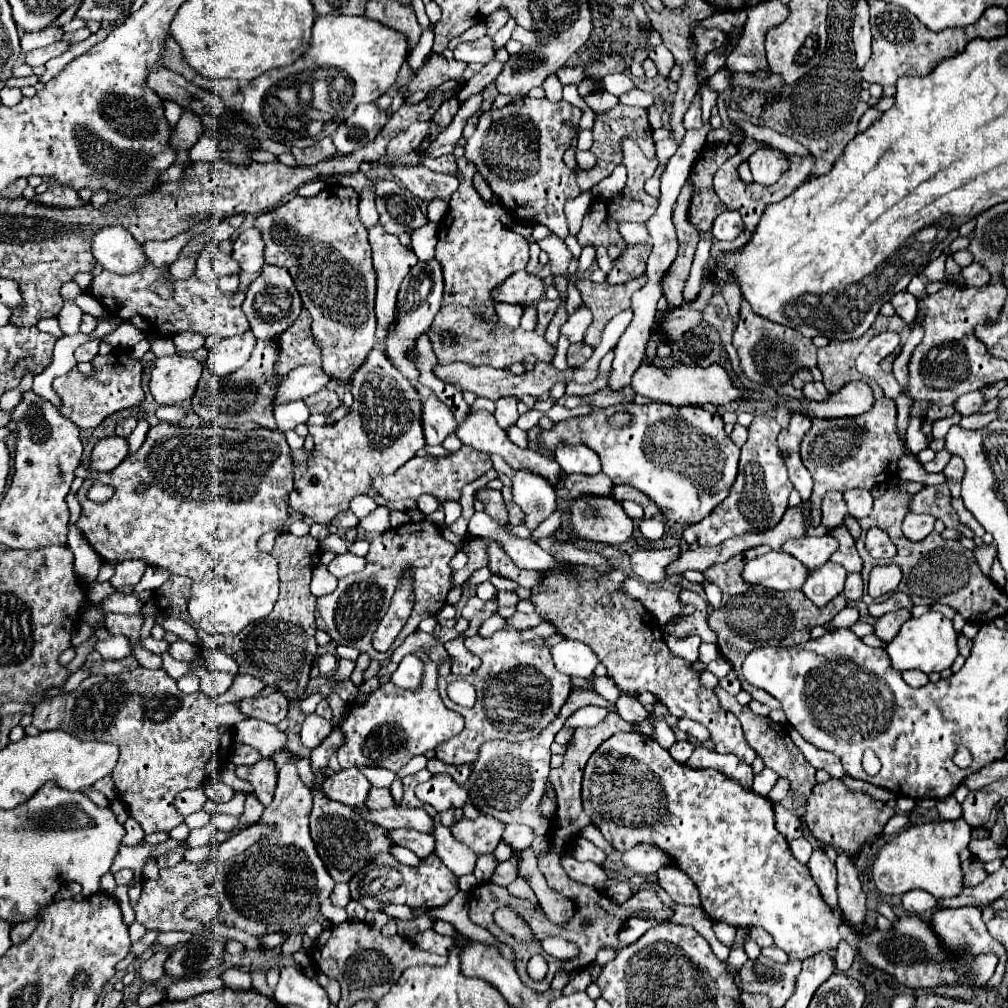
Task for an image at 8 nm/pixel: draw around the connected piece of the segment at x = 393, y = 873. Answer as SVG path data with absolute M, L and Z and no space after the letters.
M433 852L419 866L403 866L393 856L377 856L371 866L357 872L351 882L351 900L361 902L367 910L381 910L387 904L405 904L411 908L435 908L447 904L457 894L457 876Z

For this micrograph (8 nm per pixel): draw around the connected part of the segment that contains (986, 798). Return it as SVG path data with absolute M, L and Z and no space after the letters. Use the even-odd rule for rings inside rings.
M975 790L969 792L967 798L963 800L963 818L971 828L977 828L979 824L989 822L993 808L997 806L997 802L1001 800L999 794L995 792L983 792L983 790Z

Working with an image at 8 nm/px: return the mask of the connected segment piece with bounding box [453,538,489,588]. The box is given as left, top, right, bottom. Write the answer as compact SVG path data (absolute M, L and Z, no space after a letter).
M479 538L473 540L465 540L465 554L467 554L467 566L459 572L453 574L453 588L459 588L473 572L487 566L489 562L489 554L487 554L487 546L485 542L481 542Z

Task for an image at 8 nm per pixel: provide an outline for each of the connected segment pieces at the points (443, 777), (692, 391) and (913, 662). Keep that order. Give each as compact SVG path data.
M433 774L431 780L417 784L415 794L421 802L433 806L437 812L449 808L463 808L463 804L469 800L467 790L455 784L449 774Z
M641 364L637 368L637 372L633 374L631 388L637 394L649 396L655 402L673 404L673 406L683 406L683 404L729 404L733 400L739 400L739 396L747 394L747 390L735 388L731 384L731 378L727 376L727 372L719 364L713 364L709 368L673 366L669 372L663 370L663 368L659 368L659 366Z
M927 612L919 618L909 618L899 634L887 644L887 654L891 658L891 666L899 672L905 670L921 670L925 674L941 672L945 668L951 668L953 660L957 658L957 632L953 630L951 620L947 620L941 612Z

